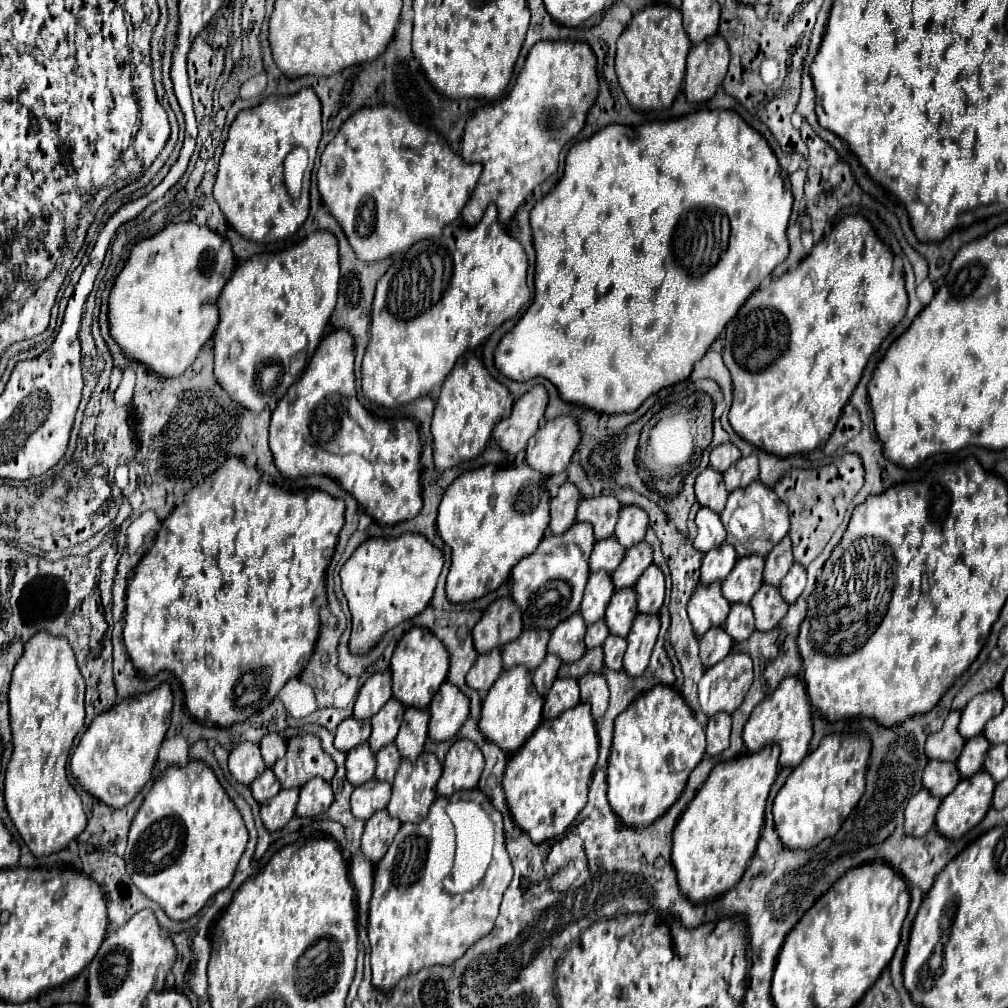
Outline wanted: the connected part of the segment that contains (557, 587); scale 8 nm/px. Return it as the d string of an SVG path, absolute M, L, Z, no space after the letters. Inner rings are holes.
M575 523L563 535L543 537L539 547L535 549L535 553L523 557L513 567L513 571L511 571L511 597L523 613L523 627L525 629L551 631L551 629L555 629L555 625L559 625L559 621L565 621L571 613L575 613L579 609L581 599L583 599L583 589L589 579L589 555L593 551L593 545L595 545L595 537L593 537L591 525L589 523Z

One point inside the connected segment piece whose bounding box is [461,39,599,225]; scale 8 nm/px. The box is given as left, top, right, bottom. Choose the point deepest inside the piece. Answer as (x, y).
(518, 140)

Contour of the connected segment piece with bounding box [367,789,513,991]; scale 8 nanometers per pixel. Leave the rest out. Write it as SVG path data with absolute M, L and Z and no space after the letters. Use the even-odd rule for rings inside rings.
M479 789L465 791L465 799L477 801L497 823L493 861L483 881L473 891L451 895L443 887L443 879L451 873L451 855L455 851L455 837L445 819L445 807L451 803L447 797L435 799L425 821L417 825L401 825L387 855L375 867L367 931L371 941L373 985L383 991L393 989L399 979L419 973L423 967L453 965L473 943L483 939L495 927L503 893L513 877L513 867L505 849L503 817Z

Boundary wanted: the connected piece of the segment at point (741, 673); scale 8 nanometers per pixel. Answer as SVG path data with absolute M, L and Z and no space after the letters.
M739 651L729 653L723 661L709 667L705 671L705 677L699 681L699 705L701 705L703 713L709 715L709 717L713 717L715 713L721 713L721 711L733 713L741 705L745 693L749 691L751 681L753 681L753 661L751 661L751 657L747 653L739 653Z

